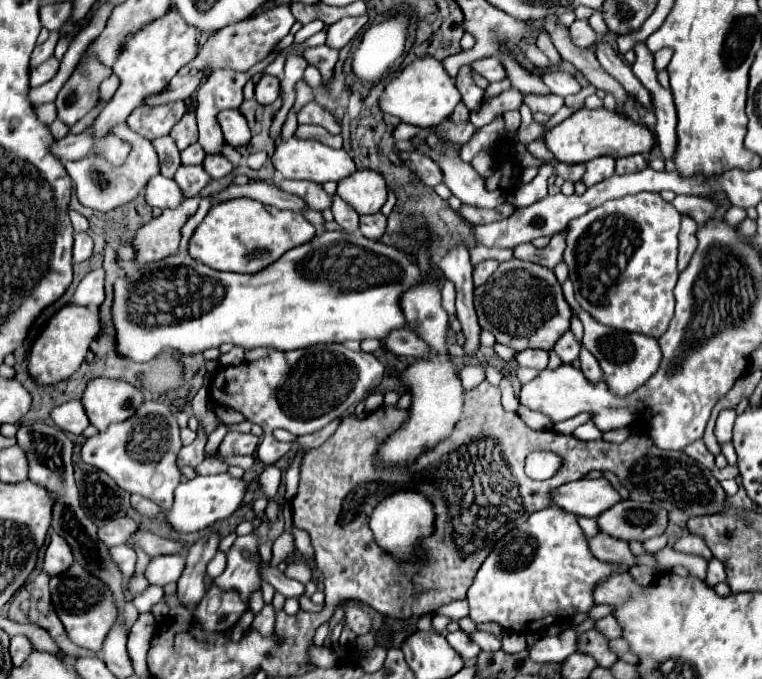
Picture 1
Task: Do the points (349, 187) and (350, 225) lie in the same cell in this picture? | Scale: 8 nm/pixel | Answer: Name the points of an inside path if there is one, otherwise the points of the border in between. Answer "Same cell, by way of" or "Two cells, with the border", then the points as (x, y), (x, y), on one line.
Two cells, with the border (336, 195), (338, 195), (342, 200), (344, 200), (344, 202), (347, 202), (350, 206), (352, 206), (352, 208), (359, 214), (359, 216)

